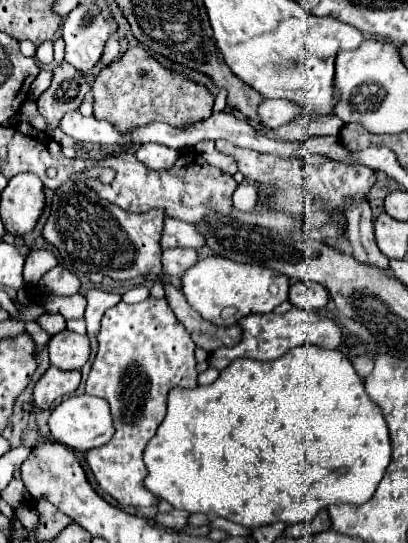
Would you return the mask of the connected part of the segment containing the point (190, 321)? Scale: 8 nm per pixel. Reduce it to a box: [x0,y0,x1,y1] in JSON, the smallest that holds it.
[164,283,242,353]

